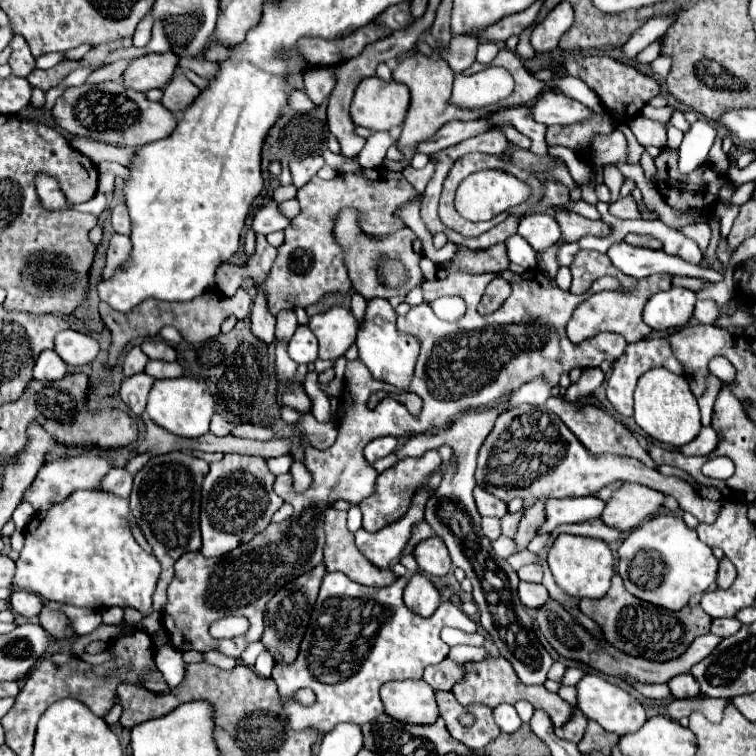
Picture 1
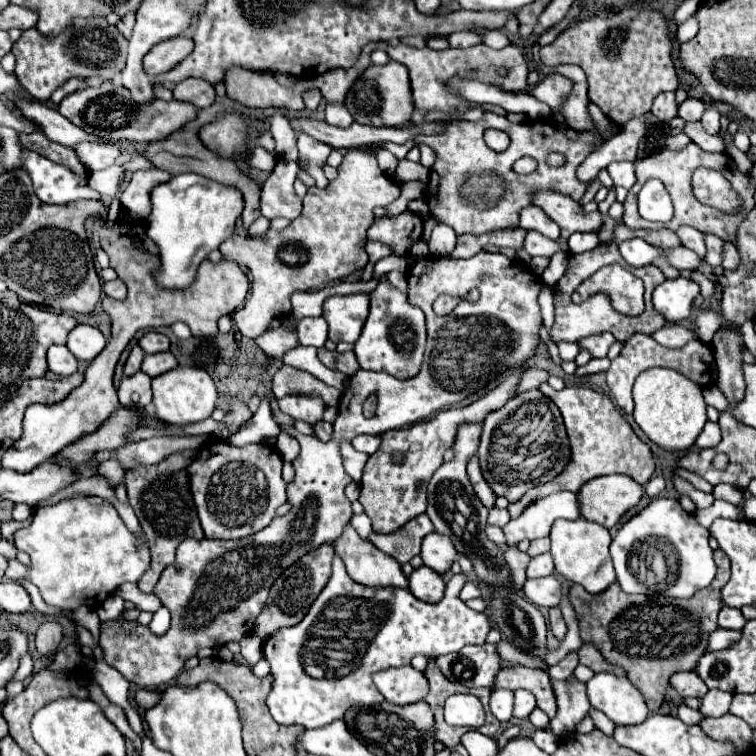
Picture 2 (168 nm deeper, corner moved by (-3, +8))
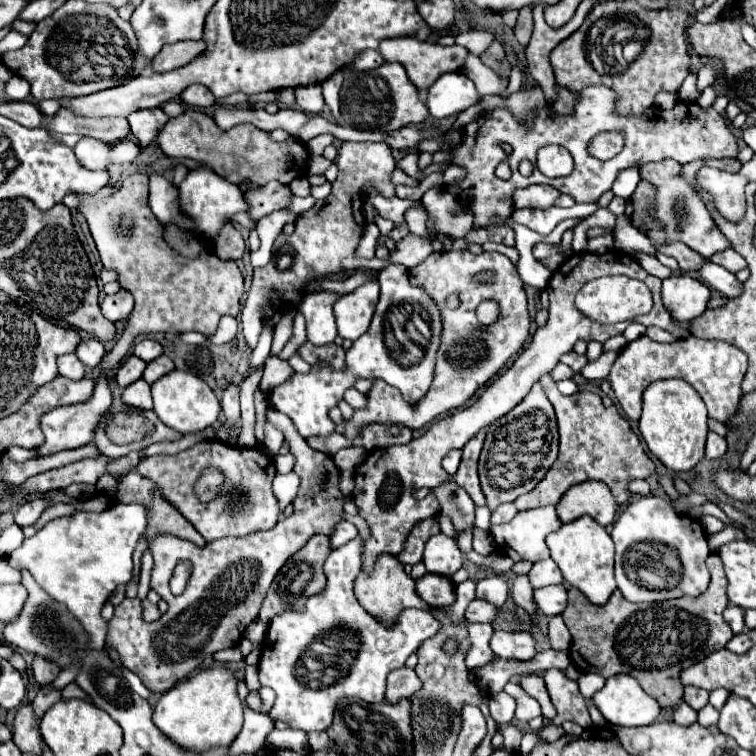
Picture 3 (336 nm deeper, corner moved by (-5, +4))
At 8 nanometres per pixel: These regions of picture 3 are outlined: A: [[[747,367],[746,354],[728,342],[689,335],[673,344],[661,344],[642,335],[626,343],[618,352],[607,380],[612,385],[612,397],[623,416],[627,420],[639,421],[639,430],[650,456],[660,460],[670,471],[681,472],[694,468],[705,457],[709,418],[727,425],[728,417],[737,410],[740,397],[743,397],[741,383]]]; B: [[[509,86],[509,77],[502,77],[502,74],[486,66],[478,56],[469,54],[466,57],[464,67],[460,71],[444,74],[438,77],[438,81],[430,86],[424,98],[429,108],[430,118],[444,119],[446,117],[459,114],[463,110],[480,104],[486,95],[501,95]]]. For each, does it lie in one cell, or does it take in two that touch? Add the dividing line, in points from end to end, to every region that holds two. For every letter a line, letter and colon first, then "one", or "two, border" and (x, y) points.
A: two, border (709, 417), (701, 398), (687, 381), (667, 377), (655, 379), (642, 391), (639, 420)
B: two, border (458, 71), (467, 75), (473, 81), (477, 91), (483, 96)

